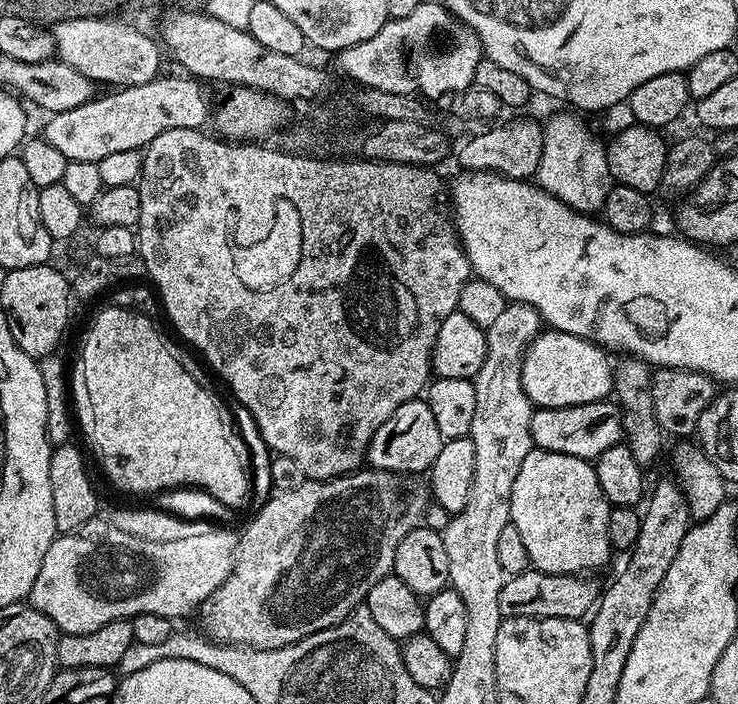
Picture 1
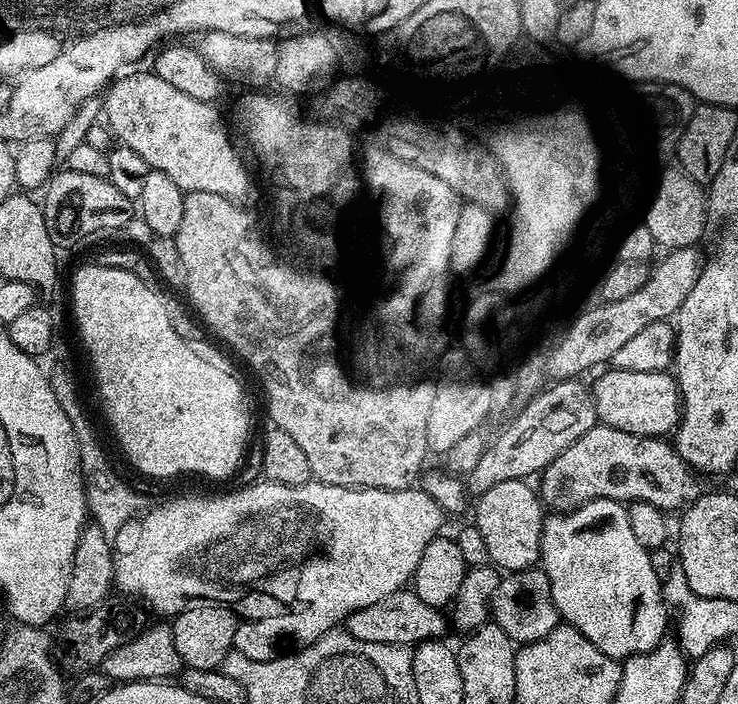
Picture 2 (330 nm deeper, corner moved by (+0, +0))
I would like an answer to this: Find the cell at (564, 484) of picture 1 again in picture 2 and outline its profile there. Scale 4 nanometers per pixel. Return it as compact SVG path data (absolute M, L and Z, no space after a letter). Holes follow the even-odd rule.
M591 500L580 505L579 508L565 511L563 514L549 515L544 521L544 529L542 530L542 538L540 539L539 567L544 569L546 578L550 578L550 594L554 594L554 606L560 612L561 621L579 630L587 640L594 642L594 646L598 646L598 650L602 650L602 654L611 656L617 662L623 662L629 656L640 656L643 652L654 650L666 636L664 631L668 628L668 613L670 613L670 608L664 600L662 576L656 573L656 568L652 565L652 560L648 556L651 556L649 549L644 548L642 542L638 542L638 538L634 536L634 526L630 526L628 509L621 501Z

